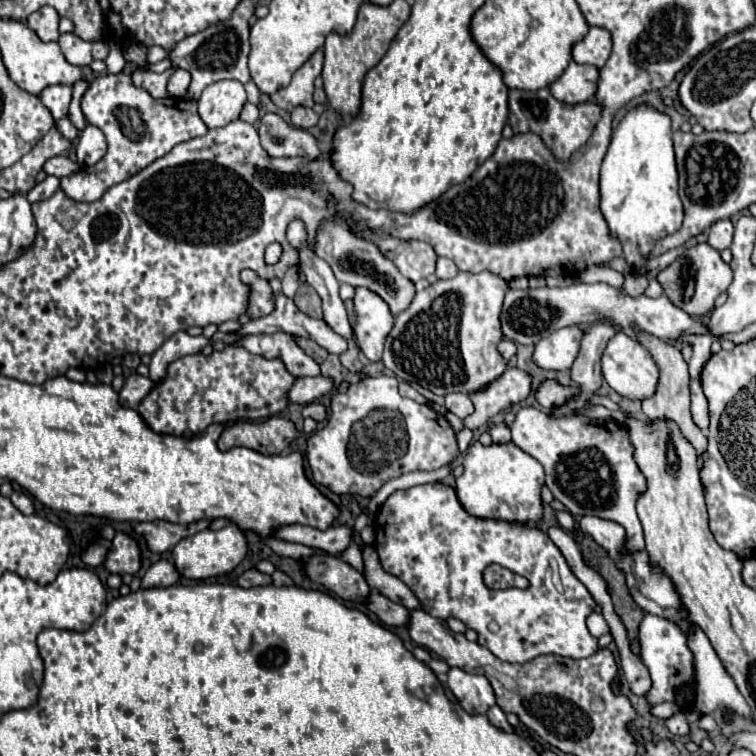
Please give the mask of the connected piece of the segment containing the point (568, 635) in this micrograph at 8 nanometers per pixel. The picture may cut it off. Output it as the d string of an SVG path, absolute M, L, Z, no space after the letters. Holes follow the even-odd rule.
M425 483L415 485L405 491L395 491L383 503L375 515L375 549L379 553L381 565L387 573L399 577L419 599L421 609L437 619L461 619L469 629L477 631L477 643L487 647L495 657L507 663L527 663L543 653L553 653L571 659L583 659L593 655L599 645L597 639L589 633L585 619L595 609L595 601L587 587L573 575L565 559L559 563L559 581L561 591L555 587L551 559L555 547L551 545L545 531L527 523L507 523L501 519L481 519L469 515L457 499L453 487L443 483ZM491 563L499 563L509 571L515 571L531 581L529 589L503 589L493 591L483 583L483 569ZM497 623L497 631L491 631L489 625Z

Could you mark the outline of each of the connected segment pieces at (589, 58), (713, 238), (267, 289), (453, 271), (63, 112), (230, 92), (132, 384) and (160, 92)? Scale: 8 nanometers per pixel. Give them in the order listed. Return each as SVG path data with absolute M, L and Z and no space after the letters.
M589 27L589 33L571 47L575 63L603 67L611 55L611 35L605 29Z
M723 219L723 221L717 221L709 227L709 237L707 237L707 243L711 247L715 247L717 251L723 251L731 245L733 241L733 223L729 219Z
M243 269L241 279L249 287L249 299L247 299L247 311L245 311L247 317L255 321L259 317L269 315L275 309L275 295L269 281L261 279L251 269Z
M439 257L437 259L437 269L435 269L435 275L439 277L439 279L451 279L451 277L455 277L457 275L457 267L455 267L455 263L451 263L451 259L447 259L447 257Z
M69 85L47 87L47 89L43 89L39 99L53 113L55 119L63 119L63 117L67 117L67 109L71 103L71 87Z
M217 81L203 89L197 103L201 119L209 129L213 129L237 121L243 105L247 103L247 95L239 81Z
M131 373L127 379L125 379L125 385L123 389L119 391L119 401L131 409L137 409L139 403L151 393L151 387L153 387L153 381L149 377L143 377L143 375L137 375L137 373Z
M175 67L167 69L165 73L153 73L153 71L135 71L133 73L133 83L137 87L147 89L155 99L165 99L167 95L167 81L173 75Z

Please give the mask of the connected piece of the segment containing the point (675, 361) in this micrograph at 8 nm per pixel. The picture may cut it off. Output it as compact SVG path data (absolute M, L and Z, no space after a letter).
M637 331L637 341L651 353L651 357L655 359L655 363L659 367L659 387L655 389L655 395L641 401L643 403L643 413L649 419L659 419L659 417L673 419L679 425L681 433L697 449L697 453L703 453L707 449L707 437L703 435L703 431L699 431L699 427L695 427L695 423L691 419L691 413L689 413L689 371L687 371L687 363L683 359L681 351L673 343L663 341L655 335L647 335L645 331Z

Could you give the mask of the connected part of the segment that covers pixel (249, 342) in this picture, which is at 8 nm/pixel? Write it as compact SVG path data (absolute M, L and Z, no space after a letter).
M273 333L273 335L247 335L231 345L243 347L253 355L261 355L265 359L281 359L287 371L295 377L305 375L319 375L319 365L295 343L295 339L287 333Z

